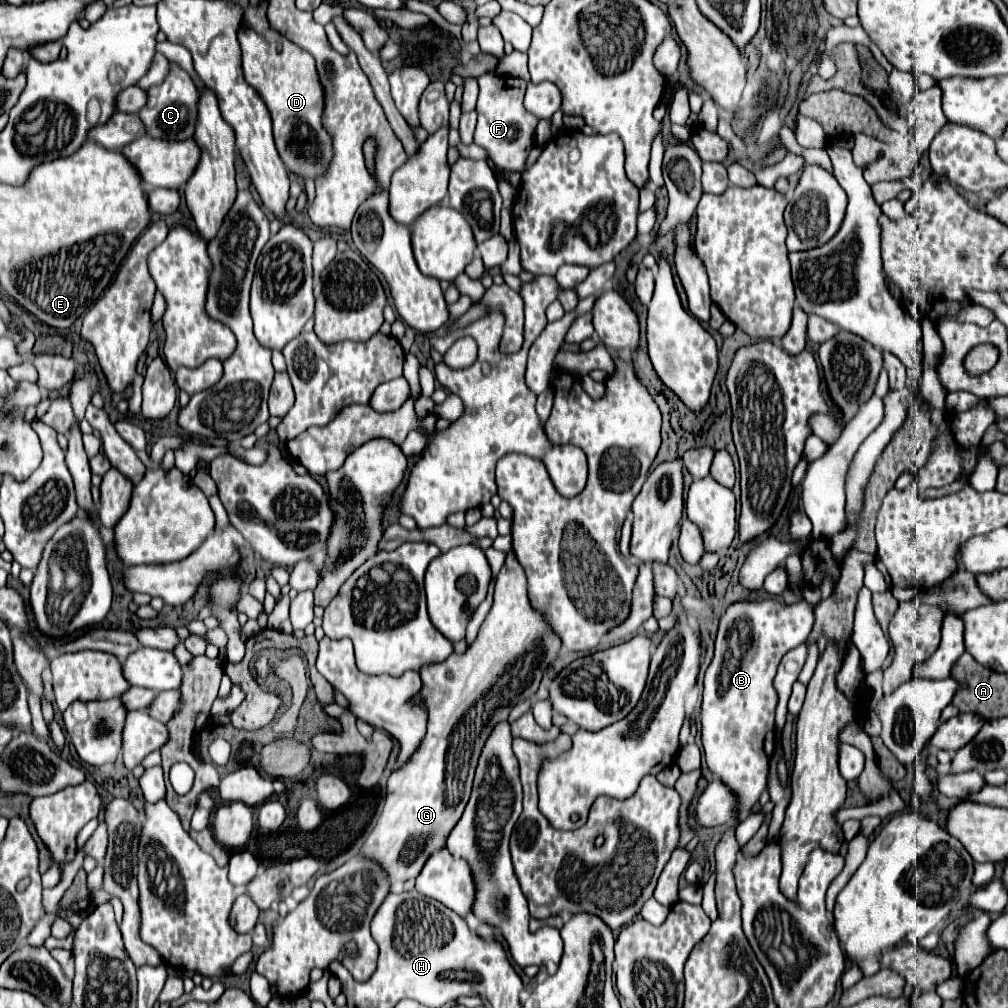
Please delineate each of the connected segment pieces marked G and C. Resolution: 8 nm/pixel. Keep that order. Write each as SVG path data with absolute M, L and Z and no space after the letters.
M509 551L497 577L493 607L479 629L477 641L463 655L449 655L441 663L429 663L421 667L423 691L415 699L415 703L423 703L429 711L425 741L421 743L421 749L417 749L417 753L409 759L409 765L391 773L391 777L387 779L387 797L383 813L359 851L361 857L375 861L383 869L391 885L395 881L415 879L421 871L421 865L425 865L425 857L429 857L433 849L439 849L443 845L445 837L457 825L469 801L477 759L487 737L491 735L497 723L509 717L511 707L535 697L547 667L553 663L553 659L557 659L559 651L561 639L545 621L545 615L535 613L535 609L531 607L525 571L513 551Z
M169 63L169 73L163 79L163 83L147 89L147 103L137 113L137 117L143 121L145 133L149 137L165 141L185 141L193 137L193 125L197 121L197 101L199 91L191 81L189 73L181 69L177 63Z

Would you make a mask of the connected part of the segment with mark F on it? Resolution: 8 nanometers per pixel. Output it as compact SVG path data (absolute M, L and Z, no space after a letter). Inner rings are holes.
M479 77L479 99L477 99L477 127L473 135L473 143L481 145L489 151L491 161L501 171L523 171L525 159L533 149L533 135L537 127L537 117L525 111L523 95L525 80L516 77Z

